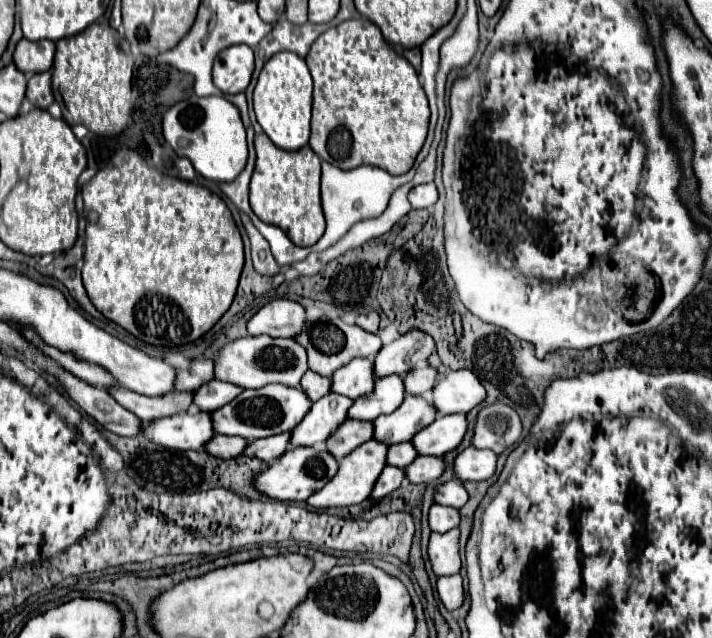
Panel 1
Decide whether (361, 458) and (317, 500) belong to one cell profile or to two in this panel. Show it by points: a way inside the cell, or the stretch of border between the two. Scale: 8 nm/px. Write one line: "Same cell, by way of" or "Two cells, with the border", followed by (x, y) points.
Same cell, by way of (346, 482)

